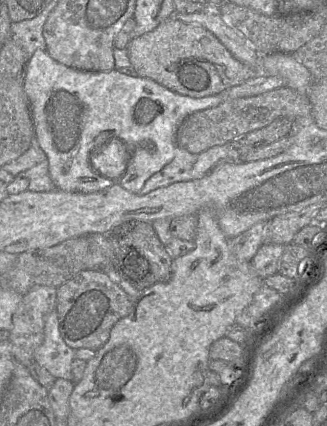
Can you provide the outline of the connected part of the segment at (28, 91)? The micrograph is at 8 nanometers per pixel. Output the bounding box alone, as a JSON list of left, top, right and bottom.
[22,49,285,193]

